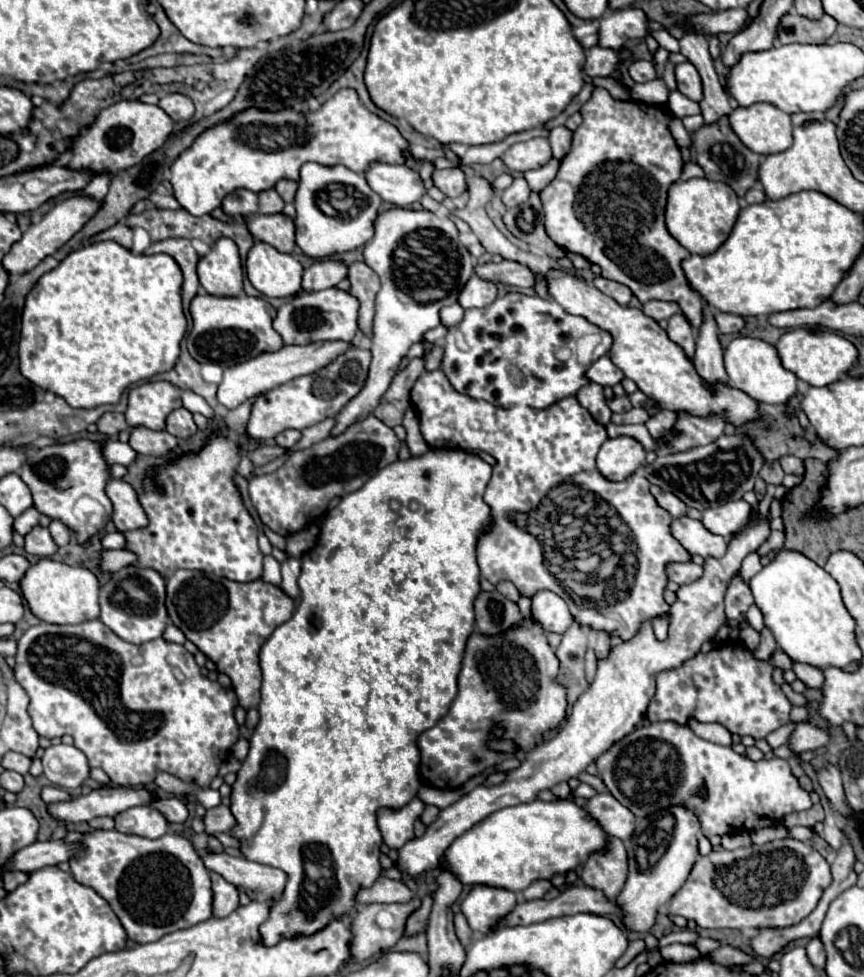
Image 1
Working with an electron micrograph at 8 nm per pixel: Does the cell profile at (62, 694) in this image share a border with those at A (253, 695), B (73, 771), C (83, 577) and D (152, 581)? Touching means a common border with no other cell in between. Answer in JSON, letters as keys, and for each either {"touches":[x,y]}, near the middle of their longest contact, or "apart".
{"A":{"touches":[235,696]},"B":{"touches":[84,754]},"C":{"touches":[68,624]},"D":{"touches":[125,640]}}

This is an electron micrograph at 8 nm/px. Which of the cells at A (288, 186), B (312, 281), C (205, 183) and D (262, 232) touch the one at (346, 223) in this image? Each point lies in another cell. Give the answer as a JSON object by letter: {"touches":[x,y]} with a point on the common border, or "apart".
{"A":{"touches":[295,191]},"B":{"touches":[326,258]},"C":{"touches":[328,164]},"D":{"touches":[294,234]}}

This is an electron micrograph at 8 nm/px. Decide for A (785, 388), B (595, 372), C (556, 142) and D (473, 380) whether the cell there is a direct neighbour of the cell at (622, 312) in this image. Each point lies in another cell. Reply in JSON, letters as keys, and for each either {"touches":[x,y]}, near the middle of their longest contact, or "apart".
{"A":{"touches":[744,393]},"B":{"touches":[616,365]},"C":"apart","D":{"touches":[587,321]}}

